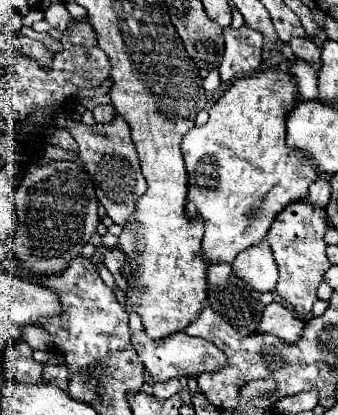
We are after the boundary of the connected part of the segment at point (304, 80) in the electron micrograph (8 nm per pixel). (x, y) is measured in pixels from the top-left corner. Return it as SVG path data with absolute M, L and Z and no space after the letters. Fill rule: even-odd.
M296 60L296 64L292 64L290 72L294 72L296 78L298 78L298 94L304 100L318 100L318 90L316 90L318 76L316 76L316 70L308 62Z

